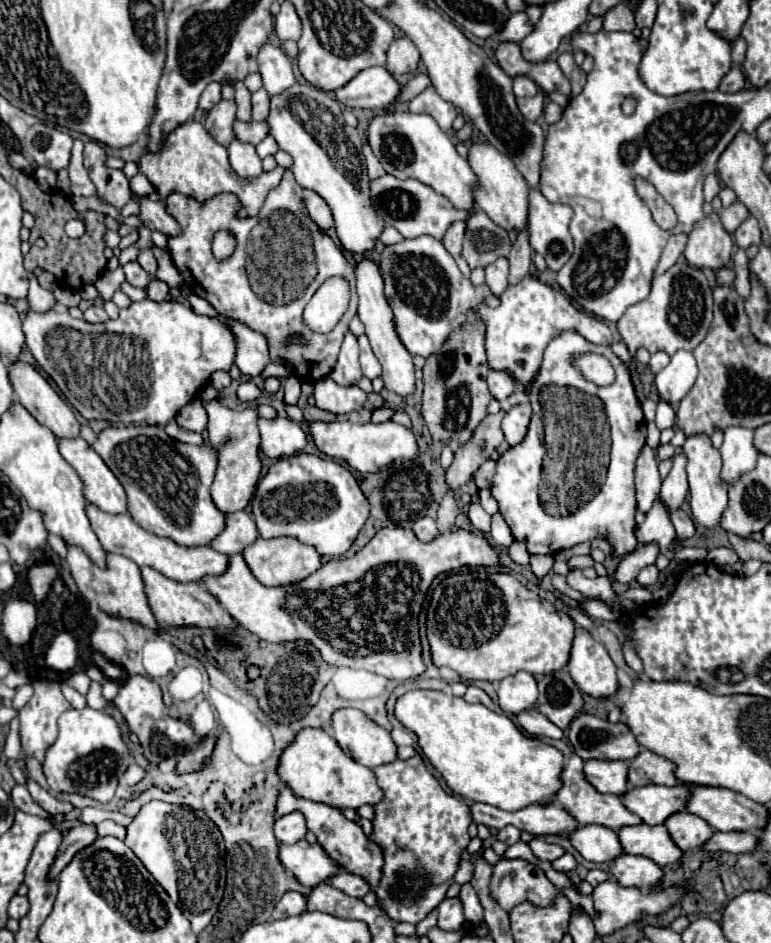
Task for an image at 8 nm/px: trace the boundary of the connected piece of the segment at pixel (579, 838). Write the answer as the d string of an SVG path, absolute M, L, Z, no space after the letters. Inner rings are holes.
M579 826L575 832L567 834L567 838L589 862L613 862L625 854L623 846L619 846L619 834L605 826Z

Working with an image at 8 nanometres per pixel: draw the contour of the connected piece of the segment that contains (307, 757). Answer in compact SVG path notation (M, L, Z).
M305 728L299 732L297 740L287 746L281 756L279 776L297 796L325 802L335 808L359 808L363 804L375 806L375 802L383 800L383 790L377 786L373 770L349 758L335 738L321 728Z

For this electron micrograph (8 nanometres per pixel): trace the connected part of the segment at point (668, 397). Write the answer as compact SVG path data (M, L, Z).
M679 350L671 356L671 362L659 374L655 374L655 386L659 390L661 400L677 404L695 384L695 378L697 364L693 354L687 350Z

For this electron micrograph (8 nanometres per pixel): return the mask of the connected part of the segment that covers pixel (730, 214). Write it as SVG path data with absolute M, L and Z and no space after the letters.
M733 202L729 208L721 210L719 216L721 216L723 228L725 228L729 234L733 234L733 232L737 230L737 226L749 216L749 212L747 212L747 208L745 208L741 202Z

